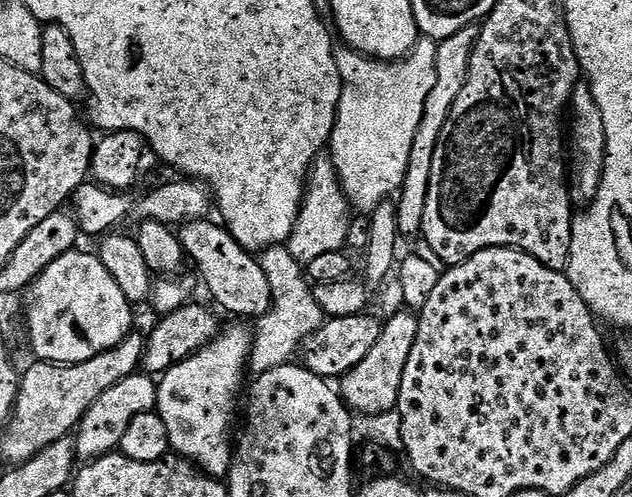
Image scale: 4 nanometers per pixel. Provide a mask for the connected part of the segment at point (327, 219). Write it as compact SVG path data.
M421 37L415 43L411 54L394 61L371 59L368 55L362 55L360 51L353 51L346 45L340 46L336 50L335 64L339 70L343 88L329 144L331 159L327 153L321 153L311 164L303 192L303 203L299 207L299 216L286 244L271 246L264 250L259 257L265 277L269 282L271 307L253 327L249 360L249 371L252 376L265 373L283 363L292 362L302 348L303 342L325 321L323 310L317 305L314 290L306 279L301 265L313 261L313 257L342 251L347 247L347 234L353 218L353 212L351 212L350 205L347 204L347 199L359 210L356 212L370 213L375 210L378 203L394 196L403 186L403 178L409 163L409 149L413 147L413 137L417 137L417 125L421 125L421 113L425 111L425 97L429 97L430 91L433 90L433 81L437 81L438 48L436 40Z

